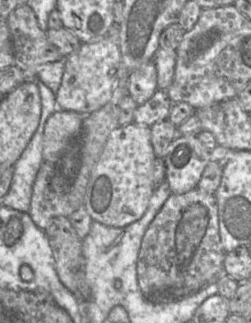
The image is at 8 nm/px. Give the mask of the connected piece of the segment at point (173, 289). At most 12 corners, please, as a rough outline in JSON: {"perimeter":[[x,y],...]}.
{"perimeter":[[172,193],[143,236],[138,285],[152,303],[223,271],[214,194]]}

